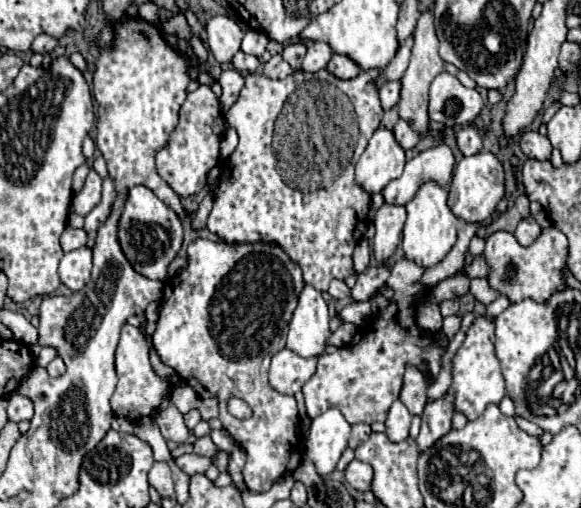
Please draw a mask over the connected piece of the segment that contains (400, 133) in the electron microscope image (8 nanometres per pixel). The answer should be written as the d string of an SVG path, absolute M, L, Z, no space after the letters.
M398 120L398 122L394 124L392 132L394 132L396 142L398 142L404 150L414 148L414 146L418 144L418 140L420 140L420 134L416 134L416 132L414 132L414 130L404 122L404 120Z

